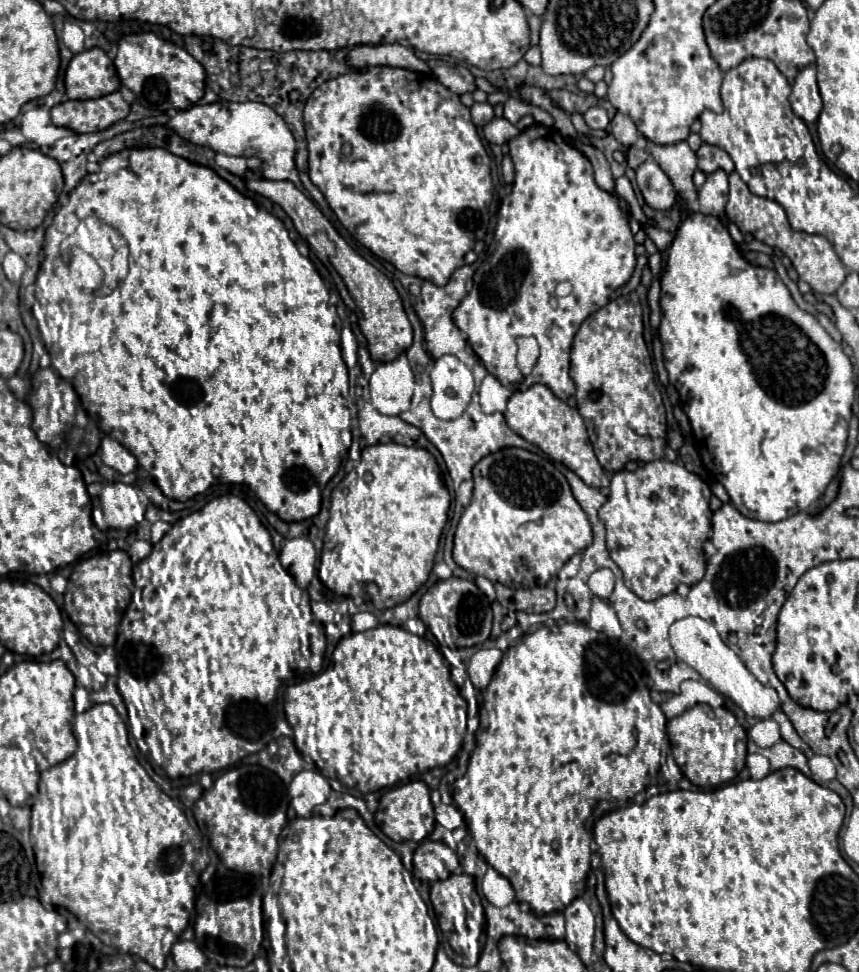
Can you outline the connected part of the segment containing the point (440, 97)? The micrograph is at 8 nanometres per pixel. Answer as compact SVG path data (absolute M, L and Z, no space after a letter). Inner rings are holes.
M362 67L348 71L336 79L324 81L304 107L304 125L306 125L306 141L308 141L308 165L312 183L324 193L328 205L336 213L338 221L350 231L354 239L358 239L364 247L368 247L374 255L390 261L396 269L406 275L416 275L420 279L432 281L436 285L446 285L450 275L464 263L464 255L474 247L476 241L484 239L488 231L488 205L492 201L492 177L490 177L490 157L478 137L476 125L472 123L470 109L460 103L460 97L452 93L448 87L440 85L434 77L422 75L408 69L398 67Z

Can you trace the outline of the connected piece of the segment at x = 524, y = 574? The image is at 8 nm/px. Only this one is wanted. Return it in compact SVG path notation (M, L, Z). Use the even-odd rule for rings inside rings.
M500 449L484 457L472 471L474 497L464 509L454 535L454 561L490 581L498 581L506 587L542 587L546 585L562 565L576 553L584 551L592 543L592 529L585 511L574 499L566 477L544 455L530 453L526 449Z

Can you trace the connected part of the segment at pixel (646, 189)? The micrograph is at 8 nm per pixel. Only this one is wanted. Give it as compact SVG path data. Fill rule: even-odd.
M644 161L636 169L636 183L648 207L658 211L670 211L676 205L674 185L656 161Z

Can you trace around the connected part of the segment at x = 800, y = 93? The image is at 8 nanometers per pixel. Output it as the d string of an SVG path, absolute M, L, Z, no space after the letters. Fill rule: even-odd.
M810 65L798 73L796 83L792 87L792 95L790 95L790 105L792 105L792 111L802 121L806 121L806 123L818 121L818 115L822 111L822 99L818 93L814 65Z

